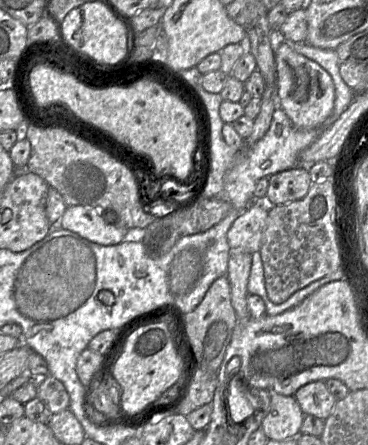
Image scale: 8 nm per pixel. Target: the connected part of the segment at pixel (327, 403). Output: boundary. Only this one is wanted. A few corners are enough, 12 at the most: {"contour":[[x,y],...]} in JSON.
{"contour":[[324,381],[294,394],[305,415],[326,420],[337,402]]}

